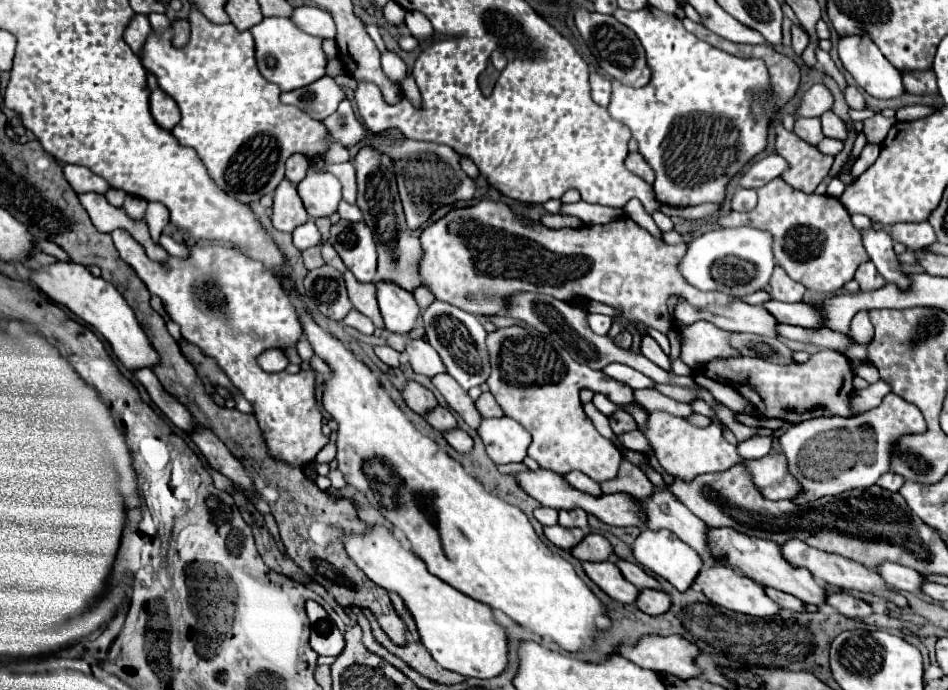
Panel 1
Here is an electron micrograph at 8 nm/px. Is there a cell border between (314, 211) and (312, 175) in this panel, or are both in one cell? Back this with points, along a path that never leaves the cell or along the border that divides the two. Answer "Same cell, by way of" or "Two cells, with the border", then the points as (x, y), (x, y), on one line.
Same cell, by way of (318, 211)

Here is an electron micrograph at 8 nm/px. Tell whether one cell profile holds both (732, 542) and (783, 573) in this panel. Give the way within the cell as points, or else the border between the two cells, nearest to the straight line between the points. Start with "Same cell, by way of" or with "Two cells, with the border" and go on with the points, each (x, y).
Same cell, by way of (734, 553), (745, 561), (779, 570)

